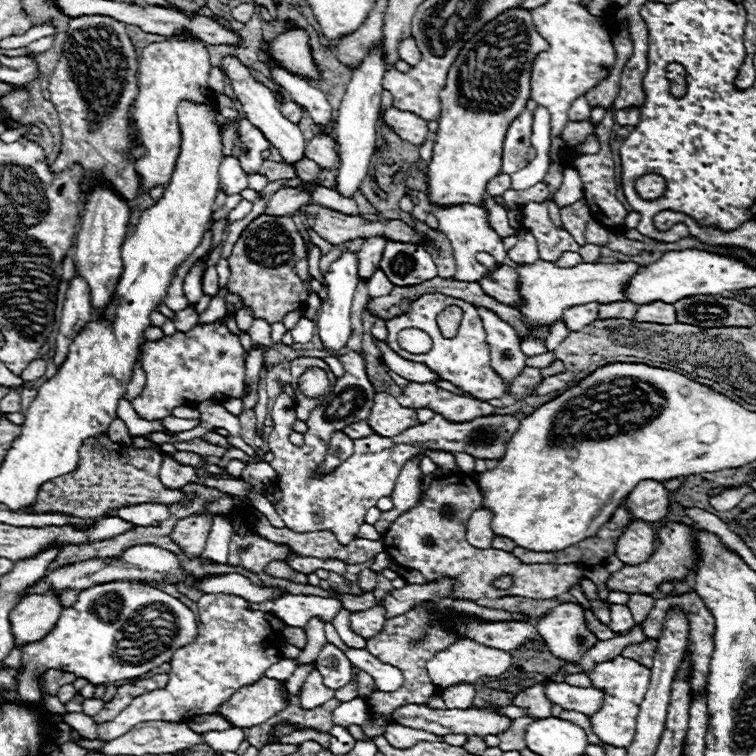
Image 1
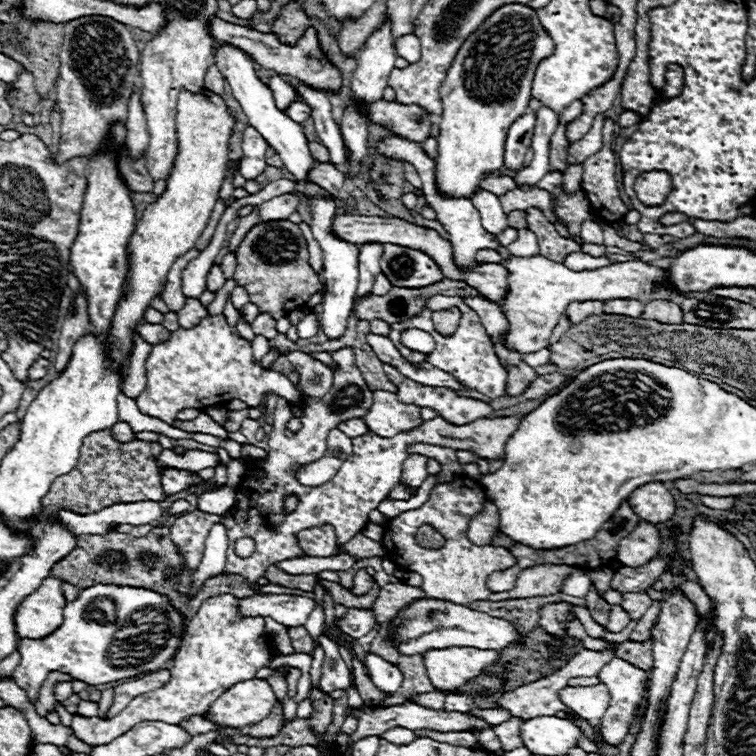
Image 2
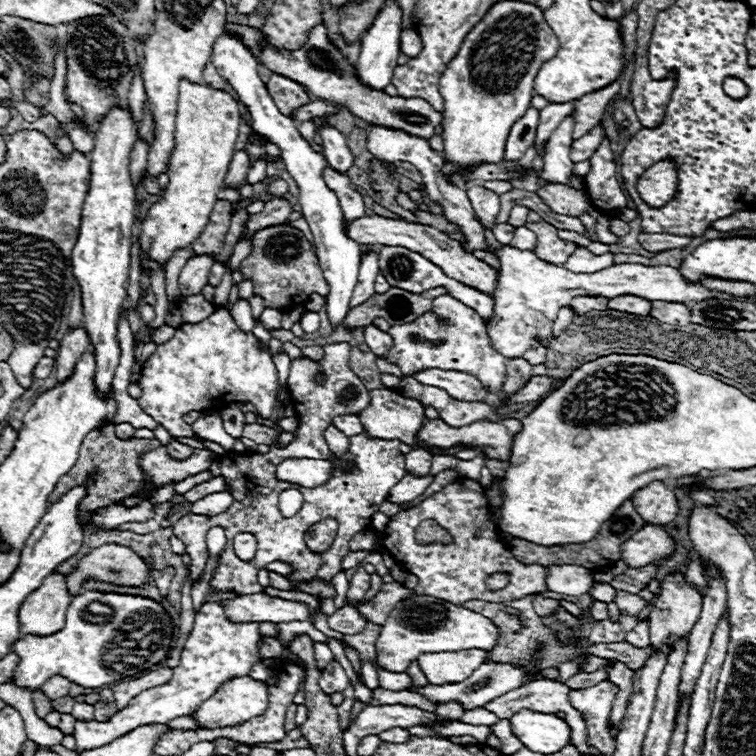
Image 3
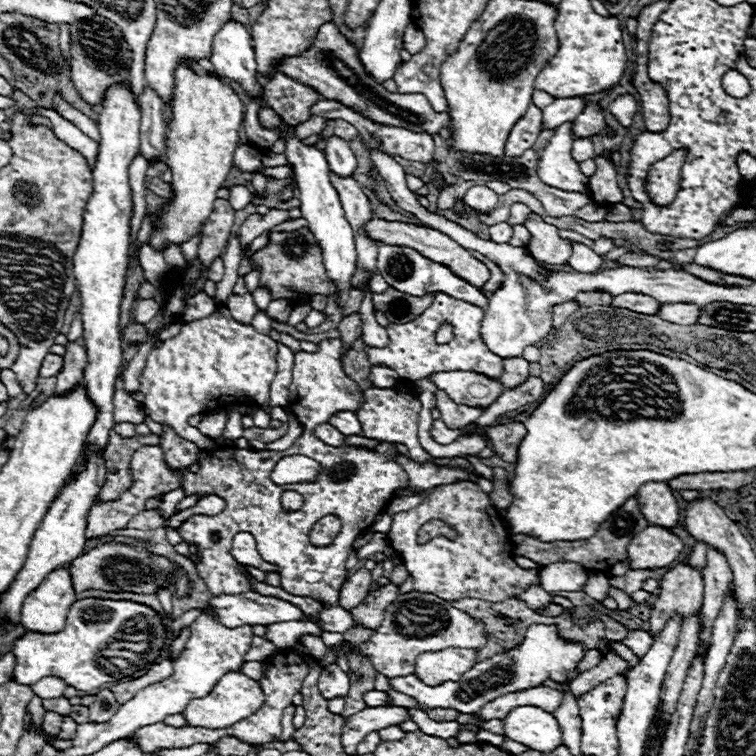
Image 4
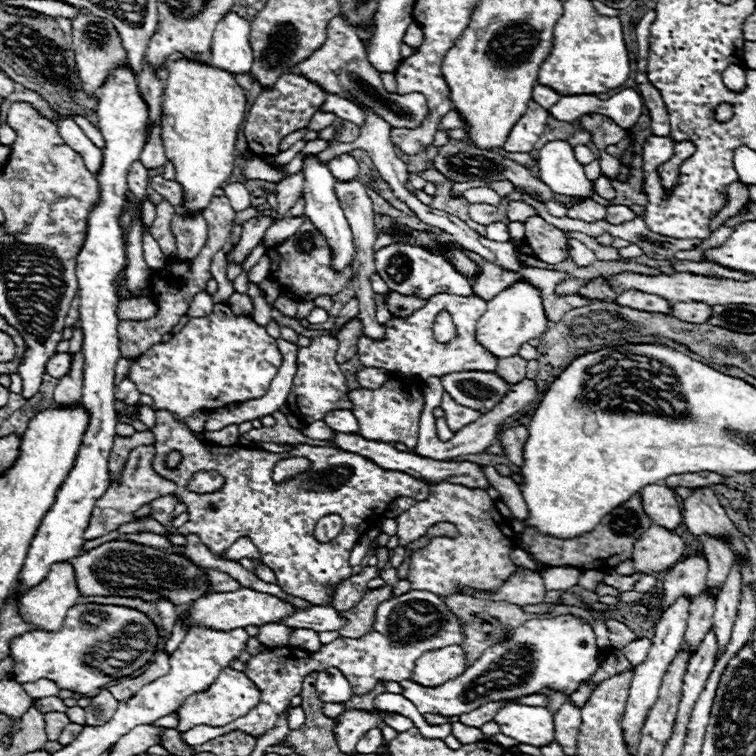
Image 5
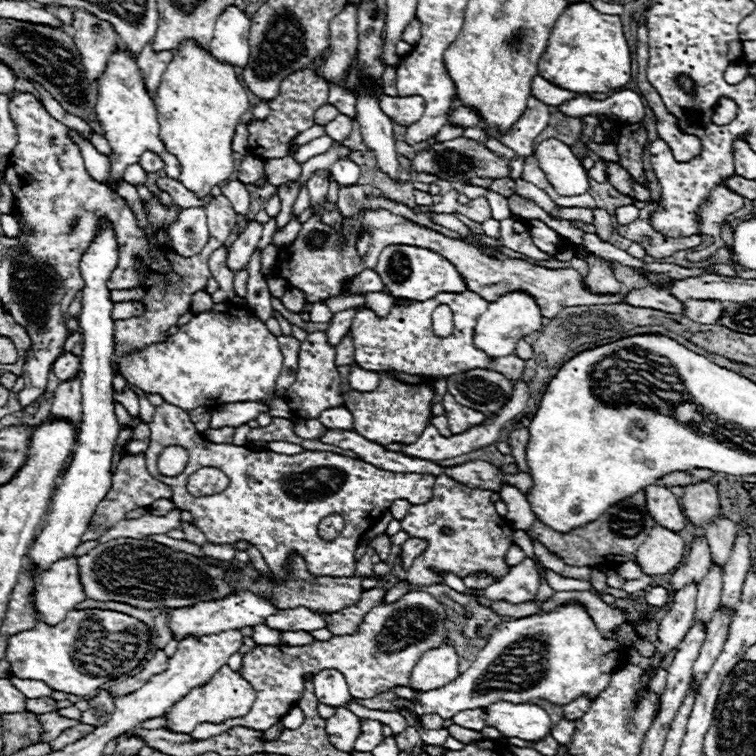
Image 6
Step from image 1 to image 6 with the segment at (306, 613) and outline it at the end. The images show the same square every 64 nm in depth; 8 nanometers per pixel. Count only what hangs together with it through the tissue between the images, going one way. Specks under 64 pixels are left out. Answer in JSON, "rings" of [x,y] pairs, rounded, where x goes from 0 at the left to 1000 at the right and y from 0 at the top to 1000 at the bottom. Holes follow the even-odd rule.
{"rings":[[[315,783],[296,794],[278,794],[278,796],[251,802],[251,804],[228,807],[222,817],[222,831],[228,841],[238,849],[254,841],[275,841],[275,839],[294,836],[294,833],[315,833],[323,828],[339,828],[339,825],[347,825],[347,820],[362,810],[368,807],[354,794],[347,794],[331,783]]]}

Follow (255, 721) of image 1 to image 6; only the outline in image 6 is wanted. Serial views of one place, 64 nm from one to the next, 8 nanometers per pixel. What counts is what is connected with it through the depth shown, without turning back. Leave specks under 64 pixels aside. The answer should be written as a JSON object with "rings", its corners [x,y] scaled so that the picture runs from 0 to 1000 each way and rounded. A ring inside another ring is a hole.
{"rings":[[[294,881],[278,902],[272,902],[265,910],[254,910],[241,926],[235,926],[235,931],[230,931],[217,950],[222,952],[220,966],[225,968],[235,968],[235,971],[251,971],[262,958],[267,955],[294,955],[302,950],[312,950],[312,947],[323,947],[333,931],[339,926],[339,913],[331,907],[331,902],[325,902],[317,889],[304,886],[302,881]]]}

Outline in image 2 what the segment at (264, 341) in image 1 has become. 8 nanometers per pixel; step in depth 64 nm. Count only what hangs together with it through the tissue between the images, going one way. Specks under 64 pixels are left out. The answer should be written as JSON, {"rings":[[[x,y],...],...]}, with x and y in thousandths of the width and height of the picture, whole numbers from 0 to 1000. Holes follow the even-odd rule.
{"rings":[[[344,415],[339,418],[339,423],[333,426],[333,434],[339,442],[349,442],[352,447],[362,447],[365,439],[365,423],[357,415]]]}

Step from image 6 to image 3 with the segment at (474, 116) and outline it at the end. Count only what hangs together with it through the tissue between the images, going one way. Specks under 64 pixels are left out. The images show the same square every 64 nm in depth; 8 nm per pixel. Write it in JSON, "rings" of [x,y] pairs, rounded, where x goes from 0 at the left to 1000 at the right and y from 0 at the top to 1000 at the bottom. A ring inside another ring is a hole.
{"rings":[[[299,32],[302,42],[310,42],[315,48],[320,48],[320,53],[325,53],[325,58],[333,63],[336,74],[341,74],[341,79],[360,95],[373,95],[373,101],[384,101],[386,106],[394,106],[397,111],[405,111],[405,116],[410,116],[410,124],[434,135],[444,135],[458,140],[468,153],[489,161],[489,164],[500,164],[500,167],[513,167],[513,169],[524,169],[524,172],[534,172],[540,177],[548,180],[558,180],[558,183],[569,183],[574,180],[577,167],[585,164],[585,148],[577,148],[561,130],[532,130],[532,127],[513,127],[508,119],[492,119],[489,114],[484,114],[474,98],[471,90],[460,82],[460,77],[437,56],[434,50],[434,40],[431,34],[421,32],[413,42],[410,42],[410,53],[389,69],[378,69],[378,66],[365,66],[365,63],[344,63],[341,53],[344,53],[344,42],[339,37],[331,34],[315,34],[315,32]]]}

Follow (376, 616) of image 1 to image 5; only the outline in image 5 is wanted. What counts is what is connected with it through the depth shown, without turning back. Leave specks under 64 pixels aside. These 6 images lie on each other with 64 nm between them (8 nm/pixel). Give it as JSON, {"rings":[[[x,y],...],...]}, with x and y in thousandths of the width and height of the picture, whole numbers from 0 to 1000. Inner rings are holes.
{"rings":[[[410,802],[410,804],[392,804],[392,810],[381,817],[373,817],[370,825],[394,833],[394,831],[405,831],[405,833],[415,833],[415,836],[426,836],[426,833],[447,833],[452,831],[458,820],[450,817],[450,810],[444,810],[437,802]]]}

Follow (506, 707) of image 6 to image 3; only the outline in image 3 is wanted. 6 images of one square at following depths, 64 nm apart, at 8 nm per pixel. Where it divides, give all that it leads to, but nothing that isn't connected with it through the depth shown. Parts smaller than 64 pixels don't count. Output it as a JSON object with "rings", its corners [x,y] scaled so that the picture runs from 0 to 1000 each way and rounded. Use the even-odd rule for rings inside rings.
{"rings":[[[685,939],[675,950],[677,971],[704,995],[733,997],[754,984],[754,960],[735,944]]]}

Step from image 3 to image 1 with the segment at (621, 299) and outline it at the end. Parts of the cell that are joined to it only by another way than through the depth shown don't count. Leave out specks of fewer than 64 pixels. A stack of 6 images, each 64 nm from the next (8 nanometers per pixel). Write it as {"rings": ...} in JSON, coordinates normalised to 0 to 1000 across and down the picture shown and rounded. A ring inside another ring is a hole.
{"rings":[[[807,399],[807,402],[794,402],[794,421],[839,421],[844,413],[844,402],[839,399]]]}

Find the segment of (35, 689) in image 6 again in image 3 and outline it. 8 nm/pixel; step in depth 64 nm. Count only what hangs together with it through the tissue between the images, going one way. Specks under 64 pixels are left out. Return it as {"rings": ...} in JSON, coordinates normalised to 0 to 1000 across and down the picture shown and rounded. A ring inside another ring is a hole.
{"rings":[[[69,894],[69,897],[61,899],[50,913],[53,913],[56,918],[61,918],[63,923],[85,923],[85,921],[90,918],[87,905],[93,905],[87,897],[82,897],[82,894]]]}

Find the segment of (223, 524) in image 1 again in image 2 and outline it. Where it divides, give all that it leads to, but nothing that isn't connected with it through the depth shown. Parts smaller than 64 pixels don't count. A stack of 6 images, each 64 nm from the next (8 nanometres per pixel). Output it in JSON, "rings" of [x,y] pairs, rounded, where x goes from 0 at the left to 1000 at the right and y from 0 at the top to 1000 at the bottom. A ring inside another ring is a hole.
{"rings":[[[283,693],[272,709],[272,728],[270,728],[270,738],[262,749],[262,754],[257,757],[257,775],[254,775],[254,786],[259,788],[262,780],[267,778],[267,772],[280,765],[283,759],[291,759],[296,754],[299,746],[299,725],[302,725],[302,709],[299,709],[299,698],[294,693]]]}

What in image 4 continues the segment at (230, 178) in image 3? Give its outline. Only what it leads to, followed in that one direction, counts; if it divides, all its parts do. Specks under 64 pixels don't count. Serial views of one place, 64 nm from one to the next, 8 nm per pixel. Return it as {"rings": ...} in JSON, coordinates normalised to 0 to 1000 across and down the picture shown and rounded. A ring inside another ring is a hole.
{"rings":[[[332,192],[315,193],[310,202],[308,220],[320,228],[336,228],[341,220],[347,218],[347,205]]]}

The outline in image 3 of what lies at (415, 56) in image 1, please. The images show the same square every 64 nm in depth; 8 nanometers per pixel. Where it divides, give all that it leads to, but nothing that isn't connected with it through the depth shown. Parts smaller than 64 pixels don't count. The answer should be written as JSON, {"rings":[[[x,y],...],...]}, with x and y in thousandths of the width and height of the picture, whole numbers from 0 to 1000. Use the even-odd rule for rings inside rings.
{"rings":[[[545,37],[534,40],[532,48],[529,48],[529,66],[537,74],[542,74],[542,77],[553,74],[556,66],[558,66],[558,50],[556,50],[556,45],[550,40],[545,40]]]}

